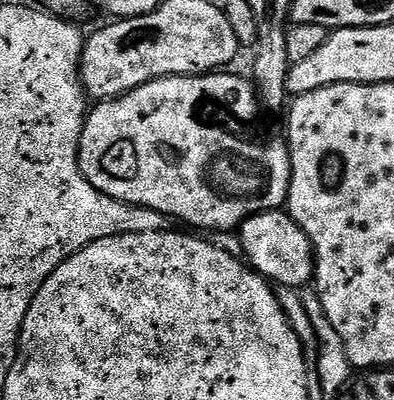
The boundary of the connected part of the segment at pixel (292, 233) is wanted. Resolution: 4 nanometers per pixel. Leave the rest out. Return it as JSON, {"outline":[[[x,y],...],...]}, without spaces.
{"outline":[[[286,211],[258,213],[243,222],[237,230],[237,236],[243,245],[242,256],[256,273],[268,281],[285,289],[302,290],[303,285],[310,286],[315,276],[315,249],[309,235]]]}

